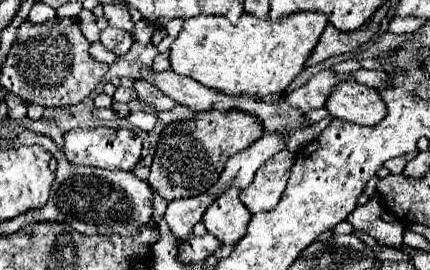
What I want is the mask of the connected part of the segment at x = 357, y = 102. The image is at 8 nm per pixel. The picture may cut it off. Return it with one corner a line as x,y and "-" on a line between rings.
345,82
339,90
333,90
327,110
335,118
361,126
375,126
387,116
387,106
379,92
357,82

